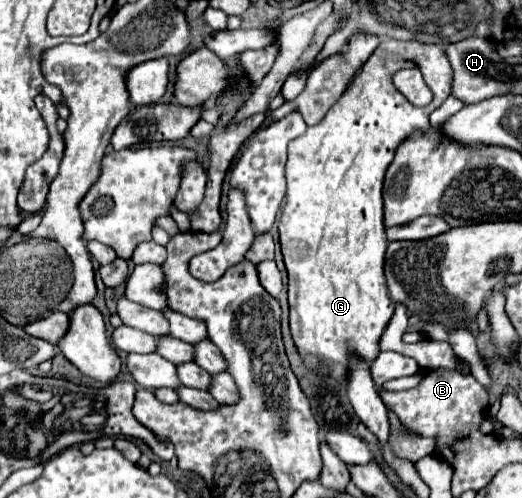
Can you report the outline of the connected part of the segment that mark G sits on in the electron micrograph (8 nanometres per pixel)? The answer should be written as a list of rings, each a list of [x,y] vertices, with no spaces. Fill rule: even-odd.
[[[382,39],[376,51],[370,55],[370,59],[358,71],[356,81],[352,81],[352,85],[342,93],[342,97],[330,107],[326,117],[318,125],[308,127],[306,133],[302,133],[288,145],[288,191],[278,231],[284,263],[288,269],[292,339],[308,367],[332,367],[330,375],[342,381],[346,377],[348,357],[354,351],[366,361],[374,361],[374,357],[378,357],[380,335],[384,333],[394,313],[394,303],[388,297],[384,279],[384,253],[388,247],[382,205],[384,173],[392,163],[396,147],[416,129],[428,129],[428,115],[436,107],[440,107],[448,95],[450,61],[442,47],[418,41]],[[404,67],[420,69],[424,81],[434,93],[430,105],[416,107],[394,87],[392,77],[398,69]]]

